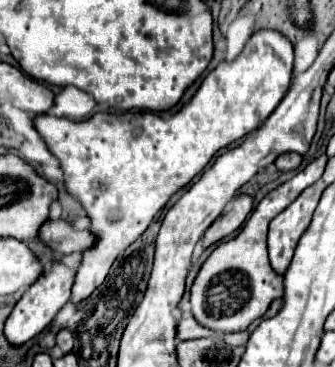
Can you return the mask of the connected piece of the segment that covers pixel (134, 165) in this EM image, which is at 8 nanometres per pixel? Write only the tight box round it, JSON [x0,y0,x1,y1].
[32,30,294,304]

